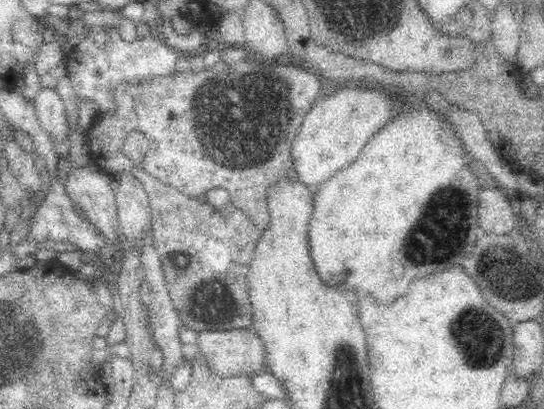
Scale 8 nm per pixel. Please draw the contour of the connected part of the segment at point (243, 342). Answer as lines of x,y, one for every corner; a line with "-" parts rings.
227,329
225,331
198,332
196,344
217,371
219,377
255,377
255,369
265,367
265,345
251,329

